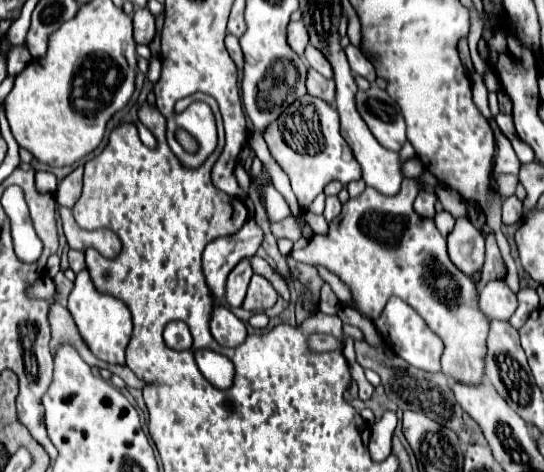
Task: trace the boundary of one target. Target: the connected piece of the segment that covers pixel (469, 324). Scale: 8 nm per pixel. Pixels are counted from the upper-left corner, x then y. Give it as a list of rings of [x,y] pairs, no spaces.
[[[417,156],[405,160],[405,162],[401,164],[401,172],[403,172],[405,180],[401,182],[401,190],[399,190],[397,194],[385,196],[385,194],[377,192],[375,188],[365,188],[365,192],[363,192],[359,198],[351,198],[347,204],[343,204],[343,212],[337,216],[337,220],[329,222],[329,232],[327,232],[327,234],[315,234],[315,236],[309,240],[309,244],[307,244],[305,248],[301,248],[301,262],[311,262],[313,266],[325,266],[329,272],[337,274],[337,276],[351,288],[357,308],[359,308],[363,314],[367,314],[369,318],[373,318],[373,320],[379,316],[379,312],[385,308],[385,304],[387,304],[387,300],[389,300],[391,296],[397,296],[397,298],[401,298],[403,302],[407,302],[411,308],[417,310],[417,314],[427,322],[427,326],[443,340],[443,344],[445,344],[445,350],[443,350],[443,356],[441,356],[441,370],[443,370],[443,374],[445,374],[445,376],[451,376],[455,382],[461,382],[461,384],[471,384],[471,386],[483,384],[483,382],[485,382],[485,356],[487,356],[489,320],[487,320],[487,316],[485,316],[485,314],[479,310],[479,306],[477,306],[477,286],[475,286],[475,282],[473,282],[471,276],[467,276],[467,274],[463,274],[463,272],[449,272],[449,256],[441,256],[441,234],[439,234],[439,230],[435,228],[433,220],[421,220],[421,218],[433,218],[433,216],[435,216],[435,202],[437,202],[435,194],[433,194],[431,190],[421,190],[419,196],[417,196],[417,200],[415,200],[415,204],[413,204],[413,180],[409,180],[409,178],[417,178],[417,176],[423,172],[421,160],[419,160]]]

